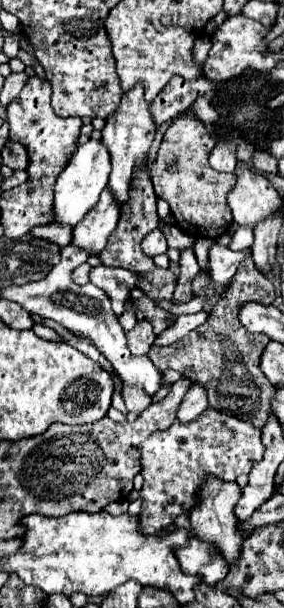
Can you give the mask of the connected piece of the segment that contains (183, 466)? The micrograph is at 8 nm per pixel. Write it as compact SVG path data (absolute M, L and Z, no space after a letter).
M206 409L198 419L190 423L174 423L170 429L162 433L154 433L154 437L148 437L142 443L142 475L144 475L144 487L140 491L140 497L144 499L140 521L142 521L142 533L158 533L160 529L174 523L174 519L180 513L190 511L190 501L194 501L194 489L198 489L198 481L202 477L214 473L216 477L224 477L228 481L246 474L262 459L264 445L260 441L260 431L252 429L252 425L246 425L238 421L236 417L218 413L216 409Z

